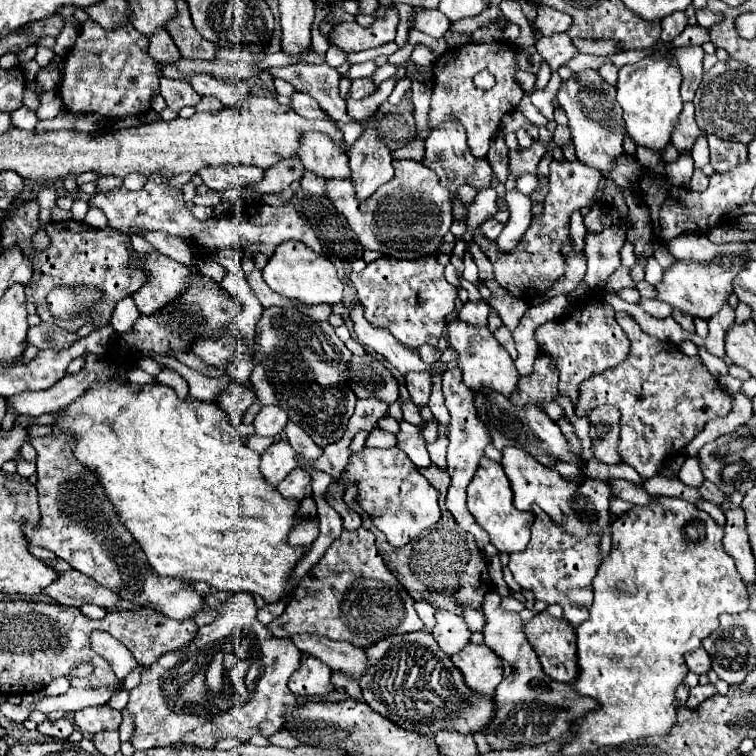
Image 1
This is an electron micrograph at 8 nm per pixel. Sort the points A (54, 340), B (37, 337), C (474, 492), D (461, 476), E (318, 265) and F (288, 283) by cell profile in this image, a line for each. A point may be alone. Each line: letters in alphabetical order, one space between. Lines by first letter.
A B
C
D
E F

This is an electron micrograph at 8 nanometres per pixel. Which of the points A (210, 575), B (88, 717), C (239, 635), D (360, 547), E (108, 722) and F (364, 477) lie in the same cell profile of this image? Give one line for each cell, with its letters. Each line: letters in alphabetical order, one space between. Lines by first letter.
A
B E
C
D
F

